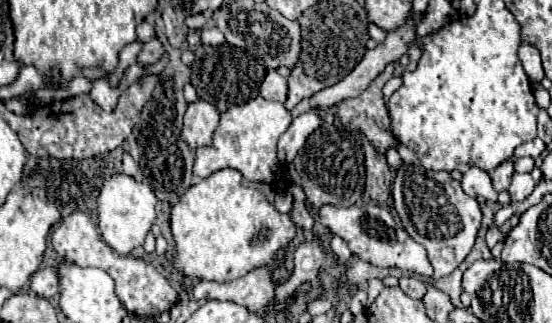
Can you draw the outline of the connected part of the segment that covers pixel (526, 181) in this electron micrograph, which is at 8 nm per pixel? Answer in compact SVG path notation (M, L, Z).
M513 174L513 182L509 188L509 194L513 200L525 200L535 188L535 182L531 174Z

